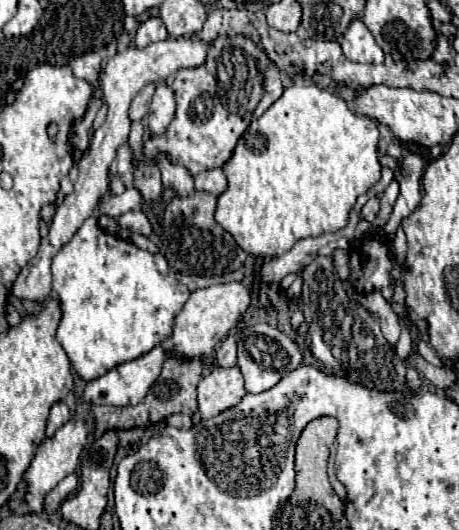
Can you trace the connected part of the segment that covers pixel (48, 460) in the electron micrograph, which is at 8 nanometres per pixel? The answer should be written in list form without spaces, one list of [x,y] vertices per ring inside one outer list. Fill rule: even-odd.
[[[70,419],[66,425],[62,425],[52,439],[48,439],[44,443],[44,449],[38,447],[34,461],[30,463],[30,467],[24,473],[24,479],[28,481],[28,493],[26,493],[26,503],[34,513],[42,513],[42,497],[44,493],[48,493],[60,479],[64,479],[68,473],[76,471],[78,465],[78,457],[86,445],[86,439],[90,435],[90,425],[82,419]]]

